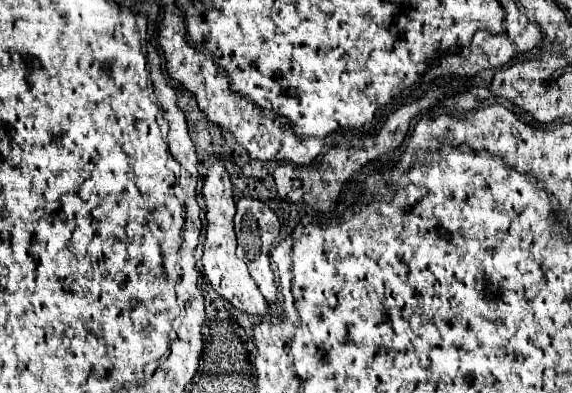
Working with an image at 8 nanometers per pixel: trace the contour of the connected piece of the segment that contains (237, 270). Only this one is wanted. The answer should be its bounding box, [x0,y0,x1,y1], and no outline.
[202,159,270,315]

